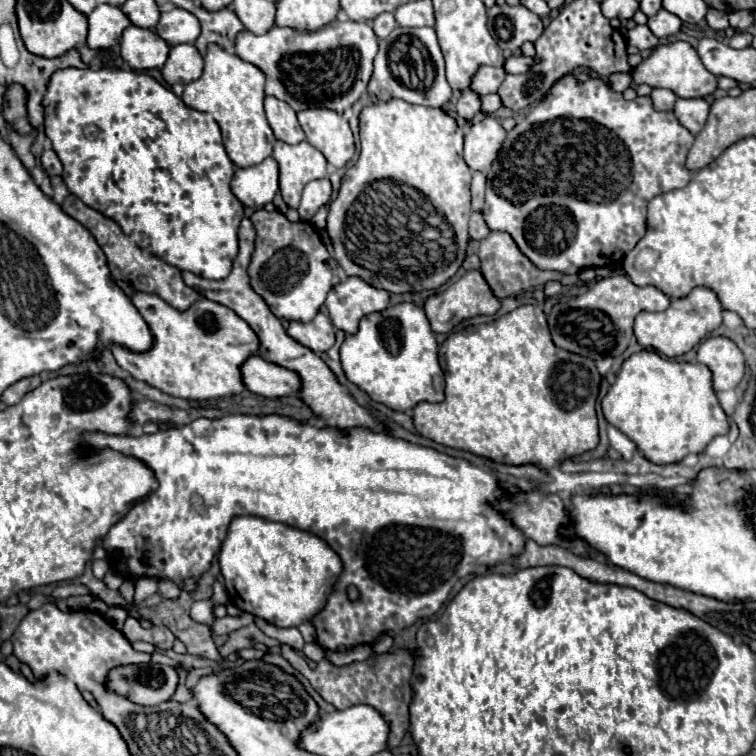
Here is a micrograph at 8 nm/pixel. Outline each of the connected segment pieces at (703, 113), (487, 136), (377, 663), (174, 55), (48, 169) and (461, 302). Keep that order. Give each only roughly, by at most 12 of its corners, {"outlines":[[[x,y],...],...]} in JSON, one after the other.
{"outlines":[[[678,98],[674,116],[696,134],[708,118],[710,104],[702,98]],[[486,116],[464,136],[464,160],[488,172],[506,130]],[[290,646],[284,658],[338,710],[374,706],[392,728],[410,728],[414,652],[310,668]],[[194,44],[170,48],[164,80],[188,84],[200,78],[202,56]],[[44,148],[40,162],[44,172],[62,174],[60,158],[52,148]],[[468,270],[424,302],[430,328],[448,334],[466,318],[496,314],[484,276]]]}

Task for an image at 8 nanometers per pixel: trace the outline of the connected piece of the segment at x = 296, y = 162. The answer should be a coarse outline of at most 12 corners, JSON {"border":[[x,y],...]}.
{"border":[[276,142],[280,194],[298,208],[310,180],[326,176],[324,156],[308,142]]}

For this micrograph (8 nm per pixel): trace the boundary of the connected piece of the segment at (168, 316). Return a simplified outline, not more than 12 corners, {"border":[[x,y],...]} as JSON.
{"border":[[132,302],[154,334],[110,348],[132,378],[186,400],[246,390],[260,340],[232,308]]}

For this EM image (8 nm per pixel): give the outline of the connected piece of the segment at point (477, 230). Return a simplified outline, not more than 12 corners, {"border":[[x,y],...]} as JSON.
{"border":[[482,214],[470,216],[470,236],[484,240],[490,234]]}

